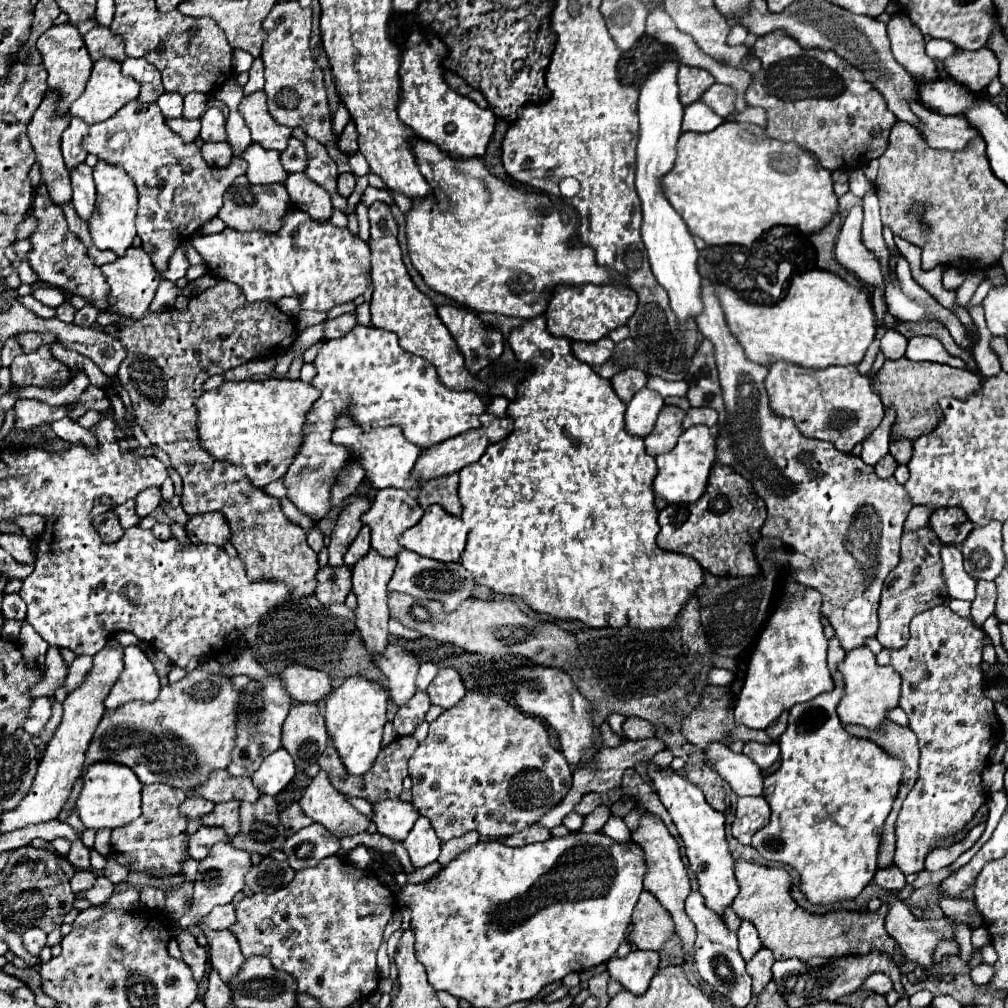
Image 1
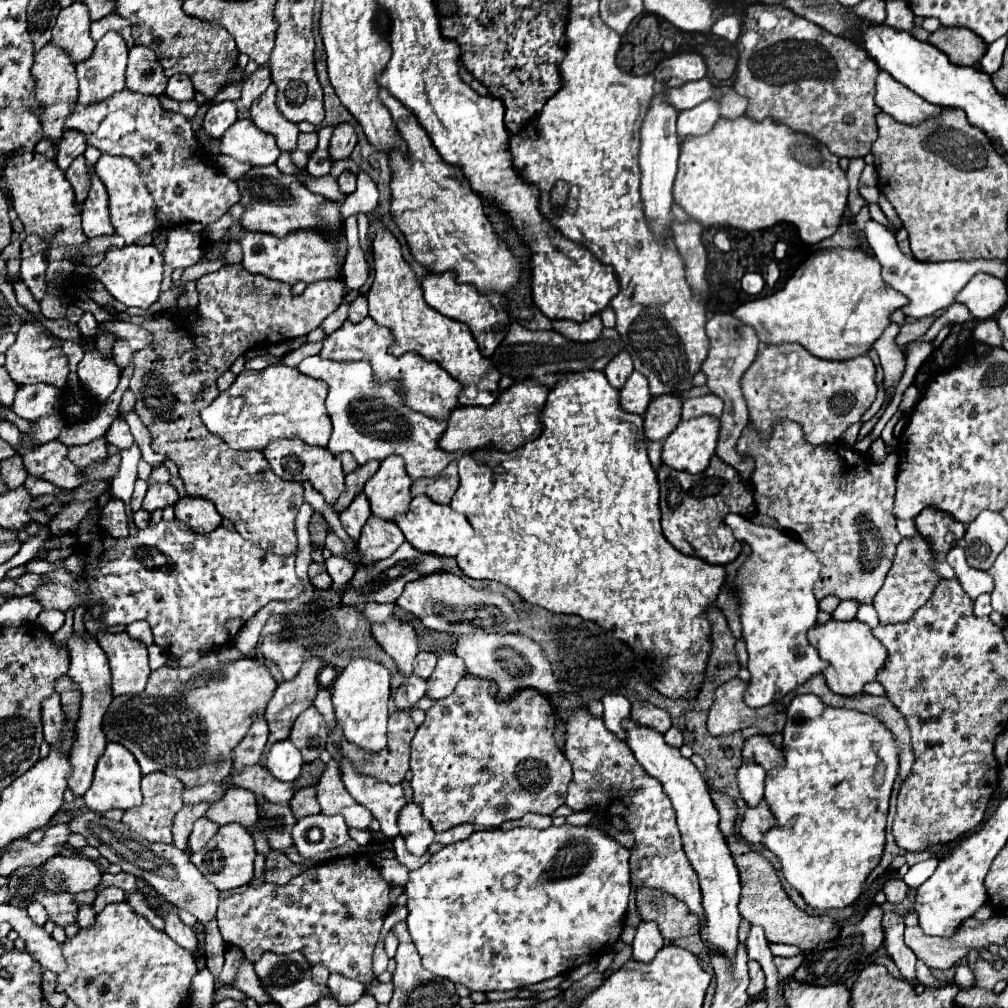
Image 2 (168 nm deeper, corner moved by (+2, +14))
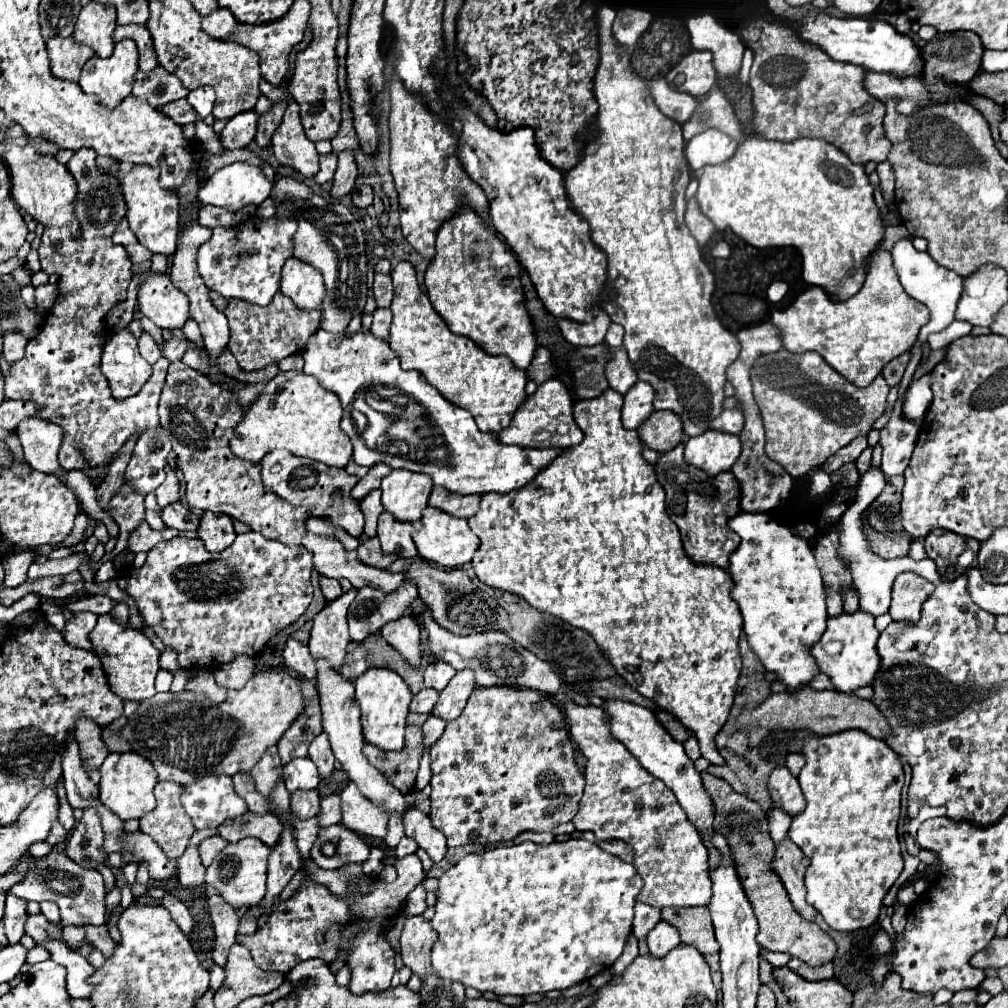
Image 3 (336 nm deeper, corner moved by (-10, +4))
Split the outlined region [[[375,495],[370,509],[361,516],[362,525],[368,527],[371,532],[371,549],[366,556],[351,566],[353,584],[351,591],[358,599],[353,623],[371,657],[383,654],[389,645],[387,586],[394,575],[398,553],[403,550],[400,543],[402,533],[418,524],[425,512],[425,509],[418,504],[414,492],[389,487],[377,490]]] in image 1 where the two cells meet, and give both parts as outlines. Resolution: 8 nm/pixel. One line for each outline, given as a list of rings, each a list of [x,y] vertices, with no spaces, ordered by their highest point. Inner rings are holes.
[[[382,488],[377,490],[375,495],[371,501],[370,509],[365,515],[361,516],[362,525],[368,527],[371,532],[371,549],[387,559],[397,559],[398,553],[403,550],[400,543],[402,533],[418,524],[425,509],[422,509],[422,506],[418,504],[414,492],[404,489]]]
[[[370,549],[366,556],[355,562],[351,566],[352,573],[352,592],[354,592],[357,601],[355,608],[355,620],[353,621],[362,643],[366,647],[371,657],[381,655],[389,645],[389,610],[387,605],[387,596],[389,591],[387,586],[394,575],[397,559],[387,559],[380,556],[374,549]]]

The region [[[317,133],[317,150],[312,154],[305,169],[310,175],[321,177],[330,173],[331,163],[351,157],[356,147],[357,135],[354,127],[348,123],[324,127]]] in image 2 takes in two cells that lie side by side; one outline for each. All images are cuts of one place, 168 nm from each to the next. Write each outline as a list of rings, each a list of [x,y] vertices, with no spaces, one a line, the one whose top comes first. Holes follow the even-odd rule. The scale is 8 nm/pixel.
[[[342,123],[333,127],[328,147],[331,163],[351,157],[356,143],[357,135],[353,126]]]
[[[324,127],[317,131],[319,142],[317,150],[312,154],[306,171],[315,177],[321,177],[330,173],[331,160],[329,159],[328,147],[333,127]]]

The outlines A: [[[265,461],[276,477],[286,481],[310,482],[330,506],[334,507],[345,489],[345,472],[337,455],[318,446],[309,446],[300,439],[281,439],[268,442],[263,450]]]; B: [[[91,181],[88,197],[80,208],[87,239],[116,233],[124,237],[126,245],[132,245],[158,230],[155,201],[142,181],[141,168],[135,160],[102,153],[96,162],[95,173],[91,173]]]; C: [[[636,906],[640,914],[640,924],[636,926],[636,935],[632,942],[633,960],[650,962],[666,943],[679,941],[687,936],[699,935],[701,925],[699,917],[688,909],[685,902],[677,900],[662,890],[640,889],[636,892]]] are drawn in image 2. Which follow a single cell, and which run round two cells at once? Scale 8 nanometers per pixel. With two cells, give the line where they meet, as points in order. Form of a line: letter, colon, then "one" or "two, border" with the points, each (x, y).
A: one
B: two, border (96, 173), (107, 193), (109, 216), (115, 232)
C: two, border (642, 920), (652, 920), (666, 942)

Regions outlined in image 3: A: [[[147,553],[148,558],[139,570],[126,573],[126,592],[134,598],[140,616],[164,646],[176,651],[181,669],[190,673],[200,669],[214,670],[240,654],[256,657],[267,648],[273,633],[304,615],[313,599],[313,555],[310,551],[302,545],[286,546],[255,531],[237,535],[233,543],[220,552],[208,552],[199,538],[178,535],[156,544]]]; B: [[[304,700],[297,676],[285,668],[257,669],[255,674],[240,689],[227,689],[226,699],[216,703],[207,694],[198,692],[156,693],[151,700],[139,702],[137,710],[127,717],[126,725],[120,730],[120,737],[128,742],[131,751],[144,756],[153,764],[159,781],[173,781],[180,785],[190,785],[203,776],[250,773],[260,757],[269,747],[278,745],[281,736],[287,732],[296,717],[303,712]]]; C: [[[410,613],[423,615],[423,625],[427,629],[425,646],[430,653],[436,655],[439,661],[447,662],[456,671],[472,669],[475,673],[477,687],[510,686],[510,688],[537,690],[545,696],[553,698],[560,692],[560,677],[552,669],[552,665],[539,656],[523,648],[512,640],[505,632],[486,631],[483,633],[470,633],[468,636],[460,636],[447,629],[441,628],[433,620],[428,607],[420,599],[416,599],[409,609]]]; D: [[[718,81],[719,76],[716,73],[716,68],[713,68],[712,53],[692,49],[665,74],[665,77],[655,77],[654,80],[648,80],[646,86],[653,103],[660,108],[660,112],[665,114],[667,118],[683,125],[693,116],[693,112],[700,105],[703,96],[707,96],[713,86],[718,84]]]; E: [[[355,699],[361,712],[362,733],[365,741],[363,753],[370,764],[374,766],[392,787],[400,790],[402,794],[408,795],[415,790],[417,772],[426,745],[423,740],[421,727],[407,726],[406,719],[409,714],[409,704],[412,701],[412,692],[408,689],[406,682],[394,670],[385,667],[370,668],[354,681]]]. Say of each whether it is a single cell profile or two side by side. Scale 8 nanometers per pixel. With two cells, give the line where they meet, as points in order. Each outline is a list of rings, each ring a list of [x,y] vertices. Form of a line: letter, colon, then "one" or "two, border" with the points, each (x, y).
A: one
B: one
C: one
D: two, border (665, 77), (667, 83), (672, 88), (695, 95), (700, 99)
E: two, border (407, 726), (404, 729), (403, 745), (397, 750), (382, 749), (370, 743), (365, 743)

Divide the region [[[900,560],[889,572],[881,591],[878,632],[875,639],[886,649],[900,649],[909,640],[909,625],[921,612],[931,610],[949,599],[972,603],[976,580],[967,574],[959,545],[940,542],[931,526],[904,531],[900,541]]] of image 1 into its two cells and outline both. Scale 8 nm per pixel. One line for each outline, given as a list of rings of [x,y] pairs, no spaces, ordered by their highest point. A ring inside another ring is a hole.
[[[931,526],[904,531],[900,541],[900,560],[889,572],[881,591],[878,632],[875,639],[886,649],[900,649],[909,640],[909,625],[921,612],[948,604],[946,583],[943,583],[942,561],[939,559],[940,539]]]
[[[941,543],[939,559],[942,561],[942,579],[946,583],[949,599],[972,603],[975,597],[976,580],[967,574],[959,545]]]

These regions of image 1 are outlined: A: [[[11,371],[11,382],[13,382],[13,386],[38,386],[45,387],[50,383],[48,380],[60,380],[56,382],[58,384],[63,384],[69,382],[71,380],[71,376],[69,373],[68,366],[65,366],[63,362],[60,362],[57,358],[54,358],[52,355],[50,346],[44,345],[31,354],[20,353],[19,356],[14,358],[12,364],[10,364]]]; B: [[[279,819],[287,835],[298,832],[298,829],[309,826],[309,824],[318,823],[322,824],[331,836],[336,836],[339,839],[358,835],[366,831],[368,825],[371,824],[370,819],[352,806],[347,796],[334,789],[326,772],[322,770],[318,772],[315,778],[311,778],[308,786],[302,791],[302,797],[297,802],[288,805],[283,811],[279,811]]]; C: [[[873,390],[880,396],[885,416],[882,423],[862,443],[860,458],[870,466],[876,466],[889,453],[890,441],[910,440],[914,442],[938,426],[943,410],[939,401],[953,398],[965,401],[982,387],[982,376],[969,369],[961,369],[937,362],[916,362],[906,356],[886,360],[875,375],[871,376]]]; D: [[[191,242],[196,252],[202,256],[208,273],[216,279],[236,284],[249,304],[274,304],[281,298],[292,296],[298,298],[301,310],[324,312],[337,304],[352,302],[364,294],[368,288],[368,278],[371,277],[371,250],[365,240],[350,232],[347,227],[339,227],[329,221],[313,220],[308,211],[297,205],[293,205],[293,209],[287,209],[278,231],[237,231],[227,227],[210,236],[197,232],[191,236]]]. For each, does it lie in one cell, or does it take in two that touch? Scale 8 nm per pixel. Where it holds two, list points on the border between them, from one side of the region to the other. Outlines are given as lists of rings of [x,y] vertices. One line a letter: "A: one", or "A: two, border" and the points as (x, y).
A: one
B: two, border (297, 802), (299, 807), (314, 822)
C: two, border (885, 411), (889, 408), (894, 411), (894, 418), (888, 431), (891, 440)
D: one

